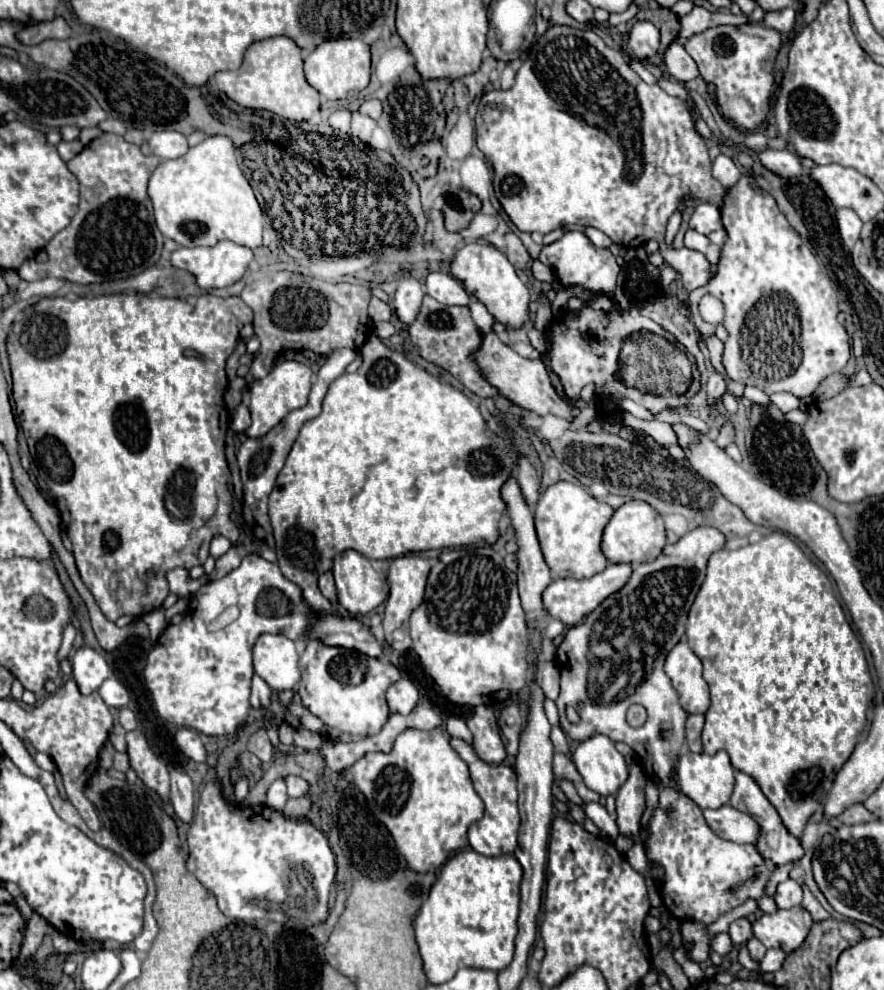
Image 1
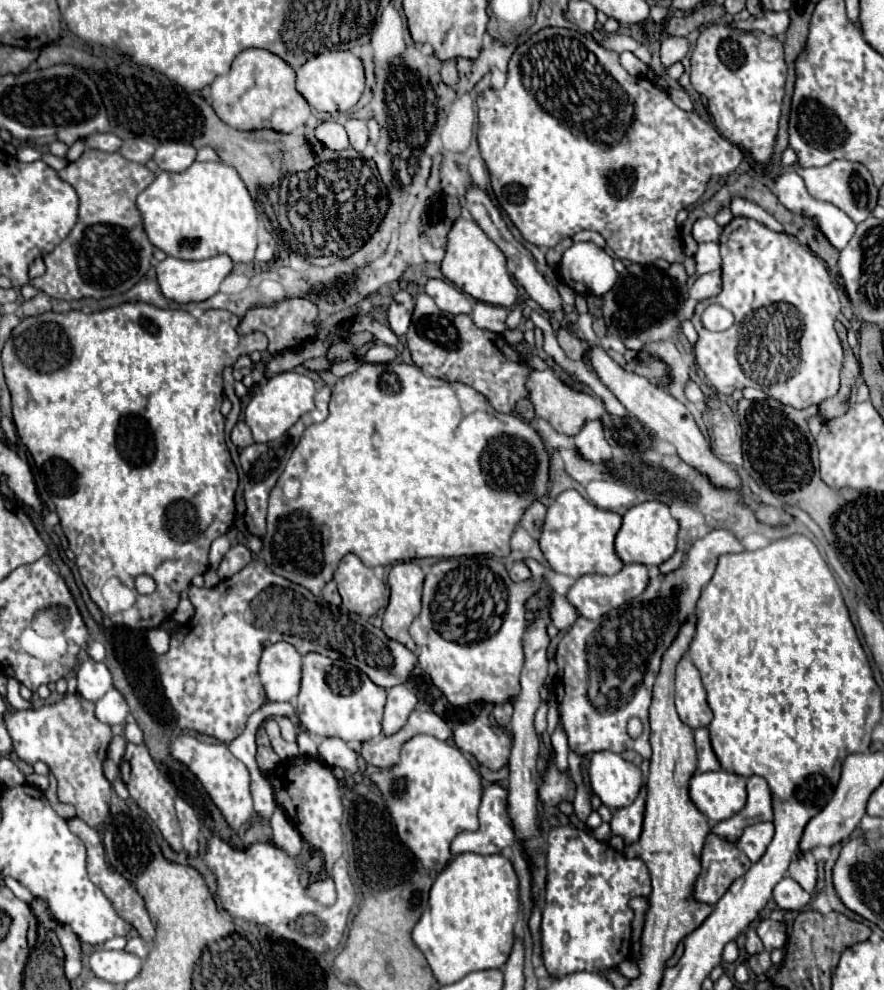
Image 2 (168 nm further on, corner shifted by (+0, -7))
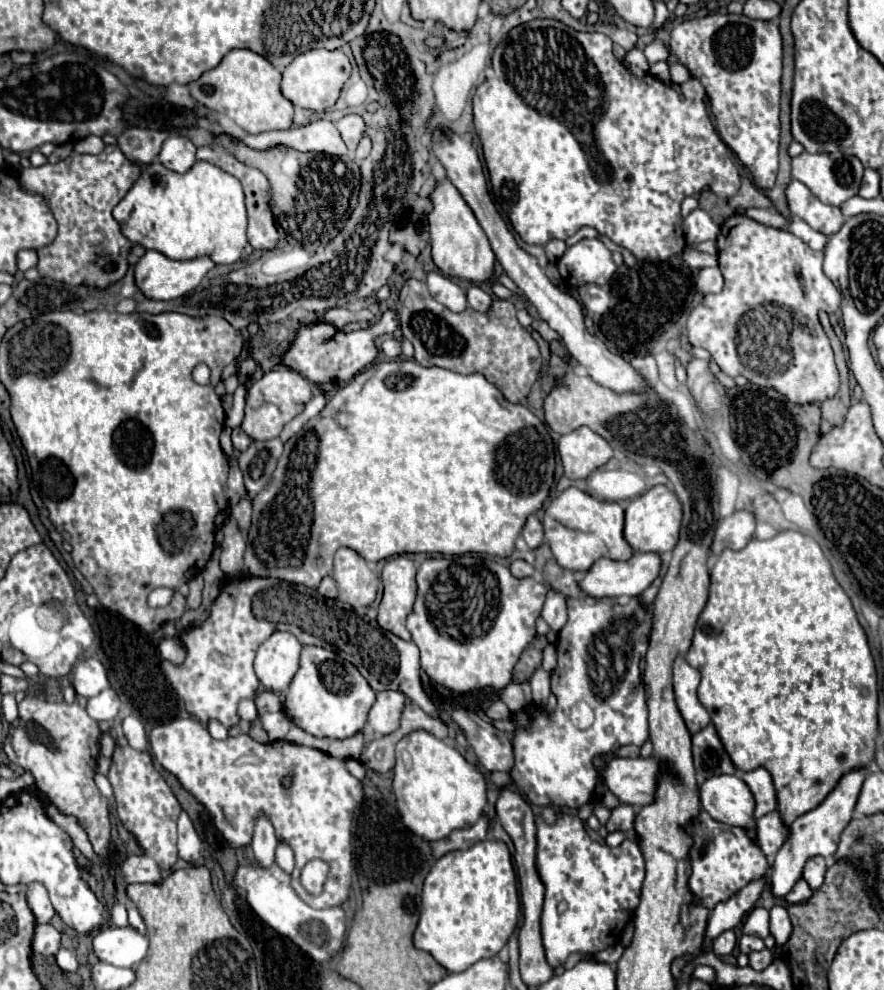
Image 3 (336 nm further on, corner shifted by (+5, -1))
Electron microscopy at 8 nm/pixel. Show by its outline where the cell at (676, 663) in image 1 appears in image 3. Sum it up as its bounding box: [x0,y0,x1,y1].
[674,657,710,733]

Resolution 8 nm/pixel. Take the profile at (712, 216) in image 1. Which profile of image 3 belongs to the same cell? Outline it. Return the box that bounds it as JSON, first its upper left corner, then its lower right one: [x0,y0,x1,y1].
[684,209,720,243]

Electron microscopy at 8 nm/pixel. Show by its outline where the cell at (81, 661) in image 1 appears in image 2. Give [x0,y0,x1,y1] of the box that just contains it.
[77,659,113,701]

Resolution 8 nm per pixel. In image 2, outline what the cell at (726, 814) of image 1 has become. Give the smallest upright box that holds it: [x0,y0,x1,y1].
[737,821,775,863]

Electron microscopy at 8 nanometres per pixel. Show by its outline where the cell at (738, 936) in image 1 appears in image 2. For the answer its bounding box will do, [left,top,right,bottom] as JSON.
[745,927,763,955]

